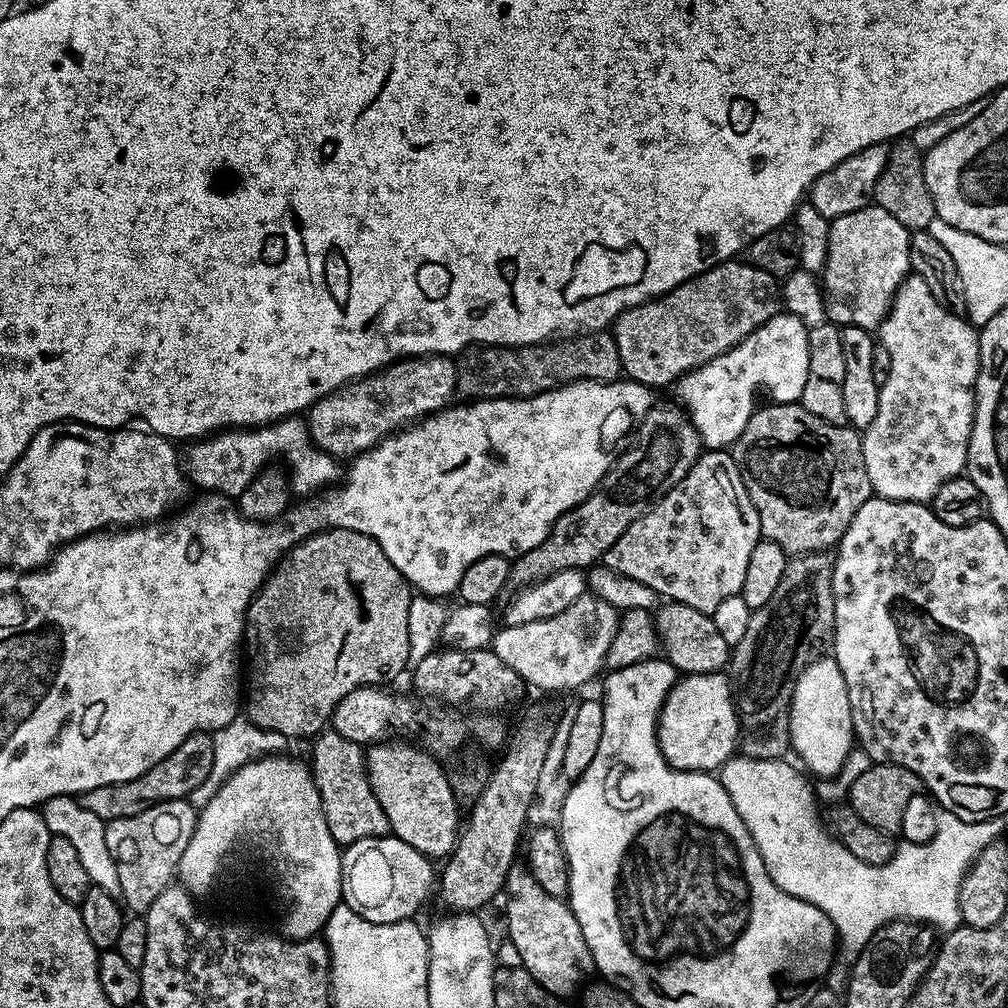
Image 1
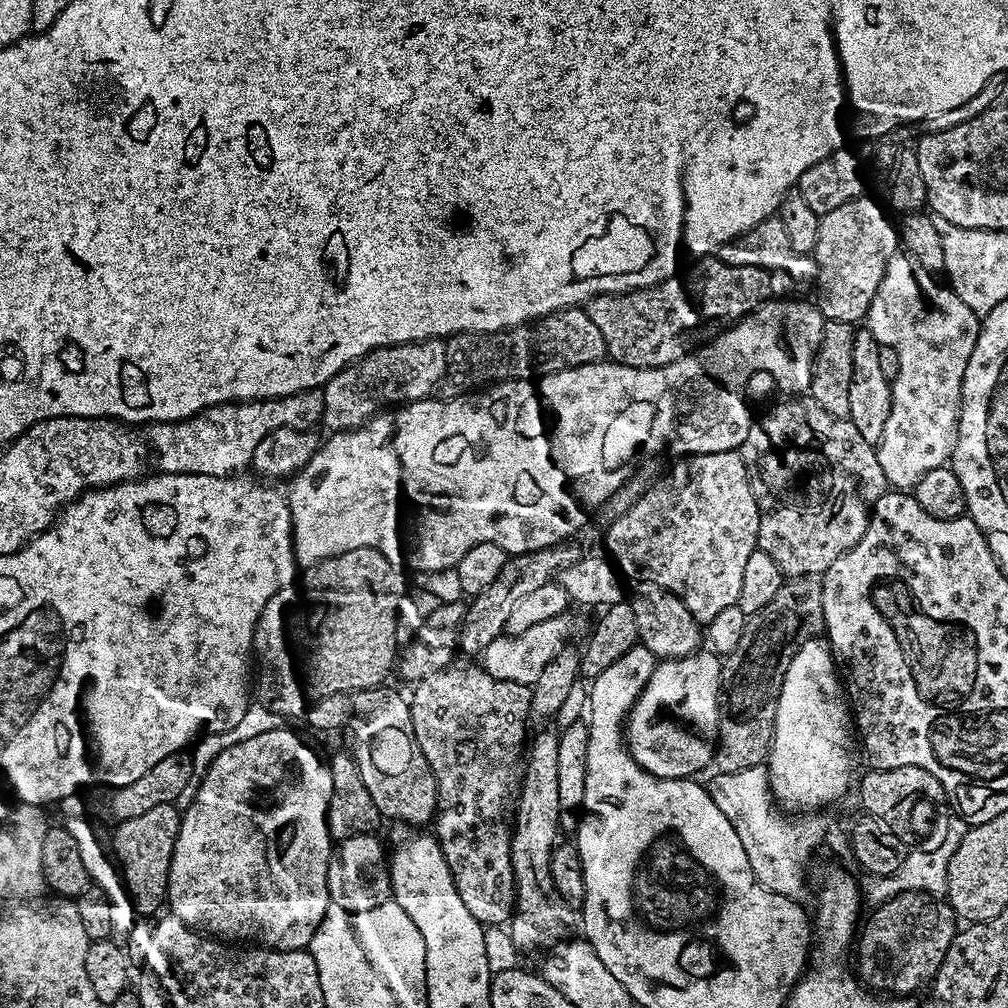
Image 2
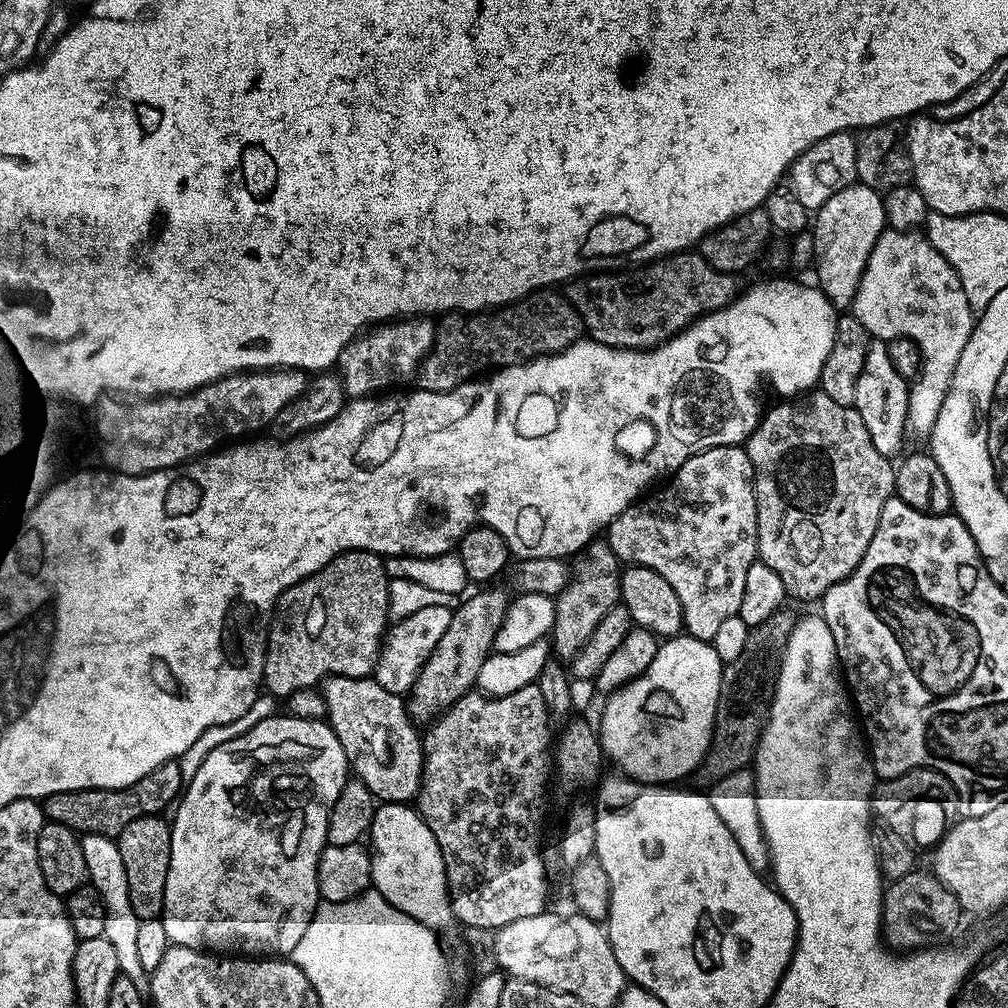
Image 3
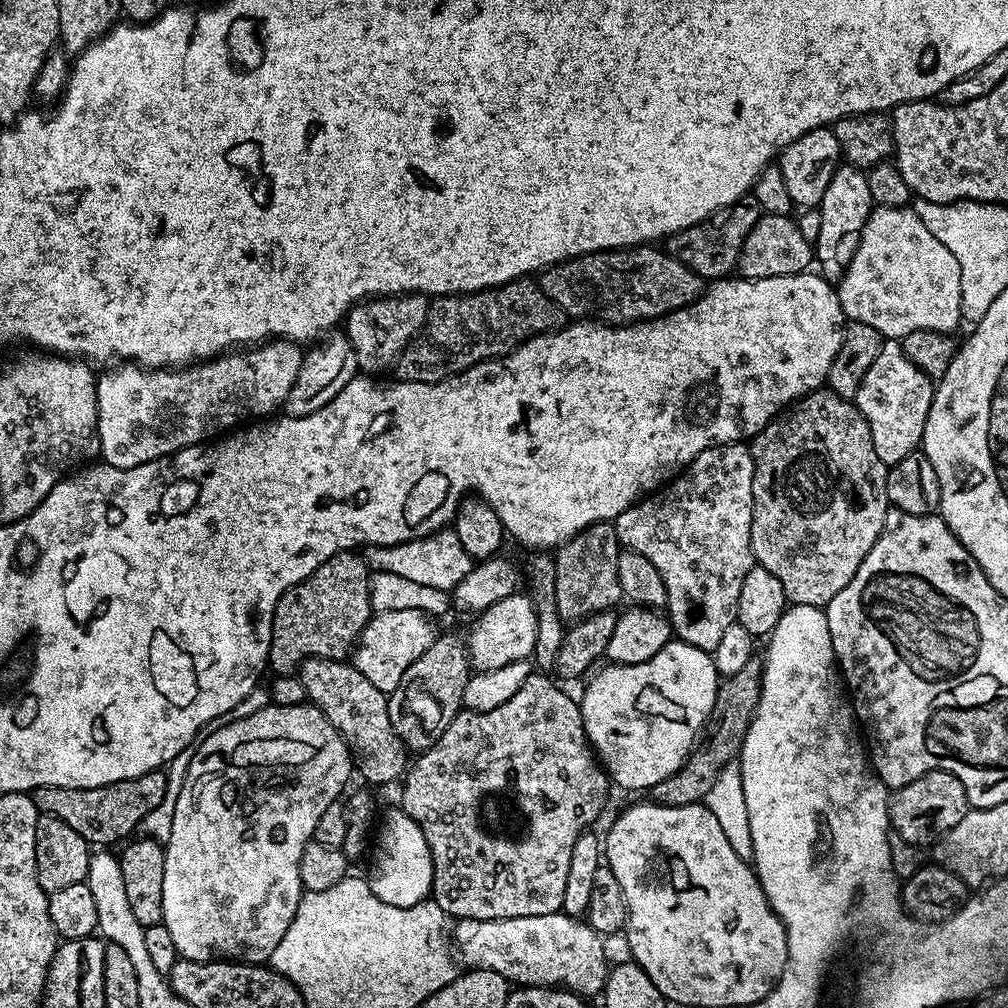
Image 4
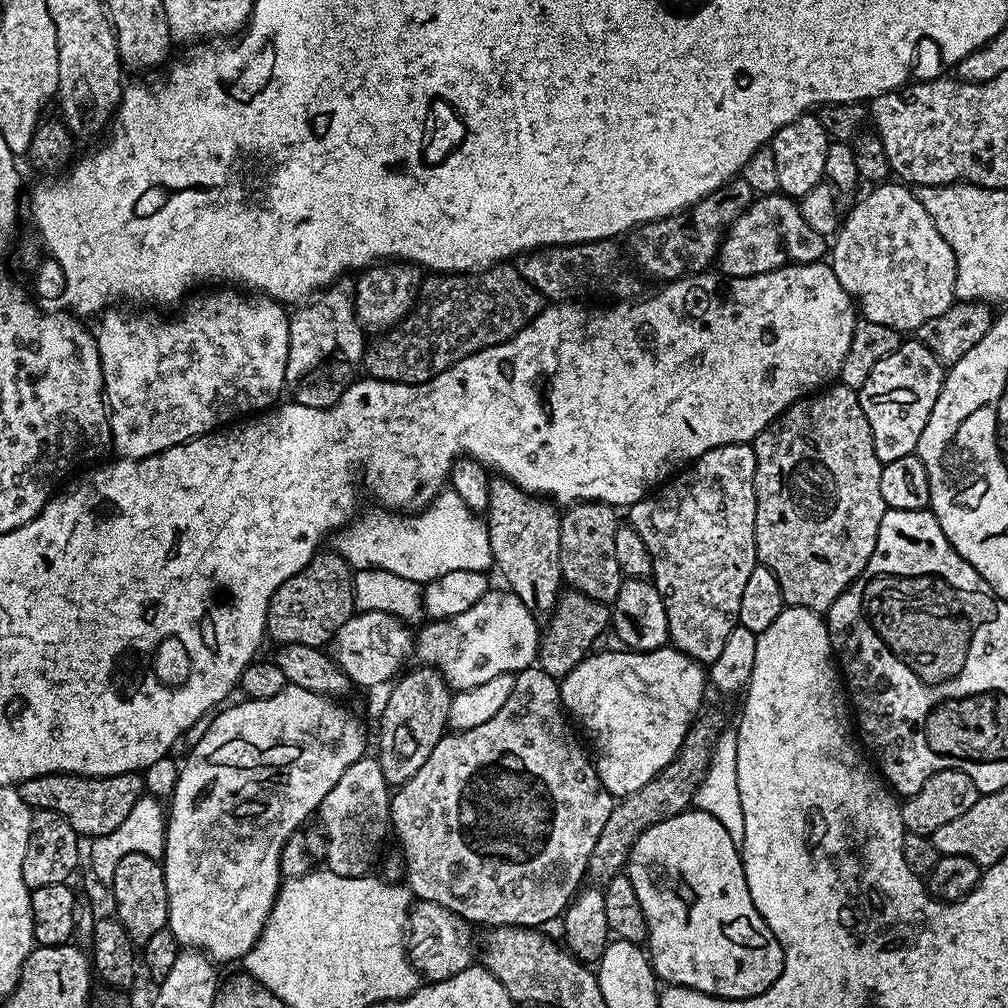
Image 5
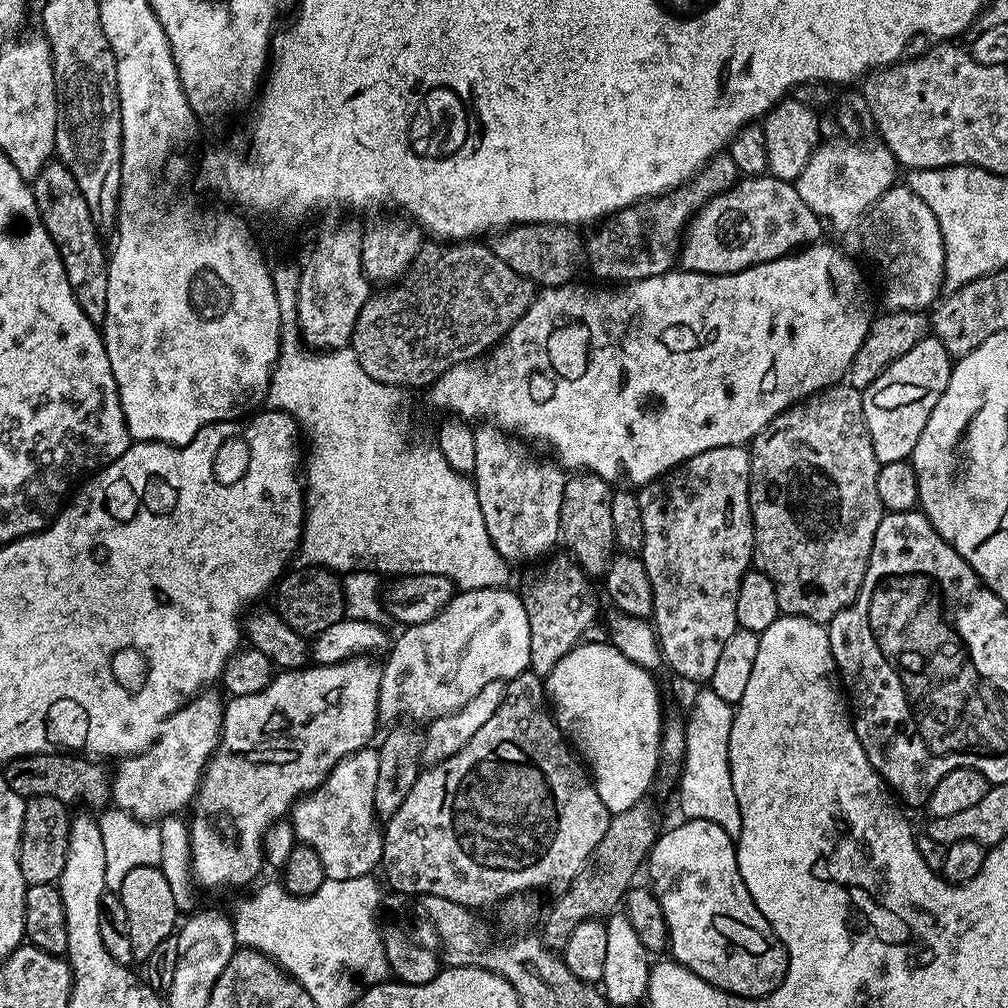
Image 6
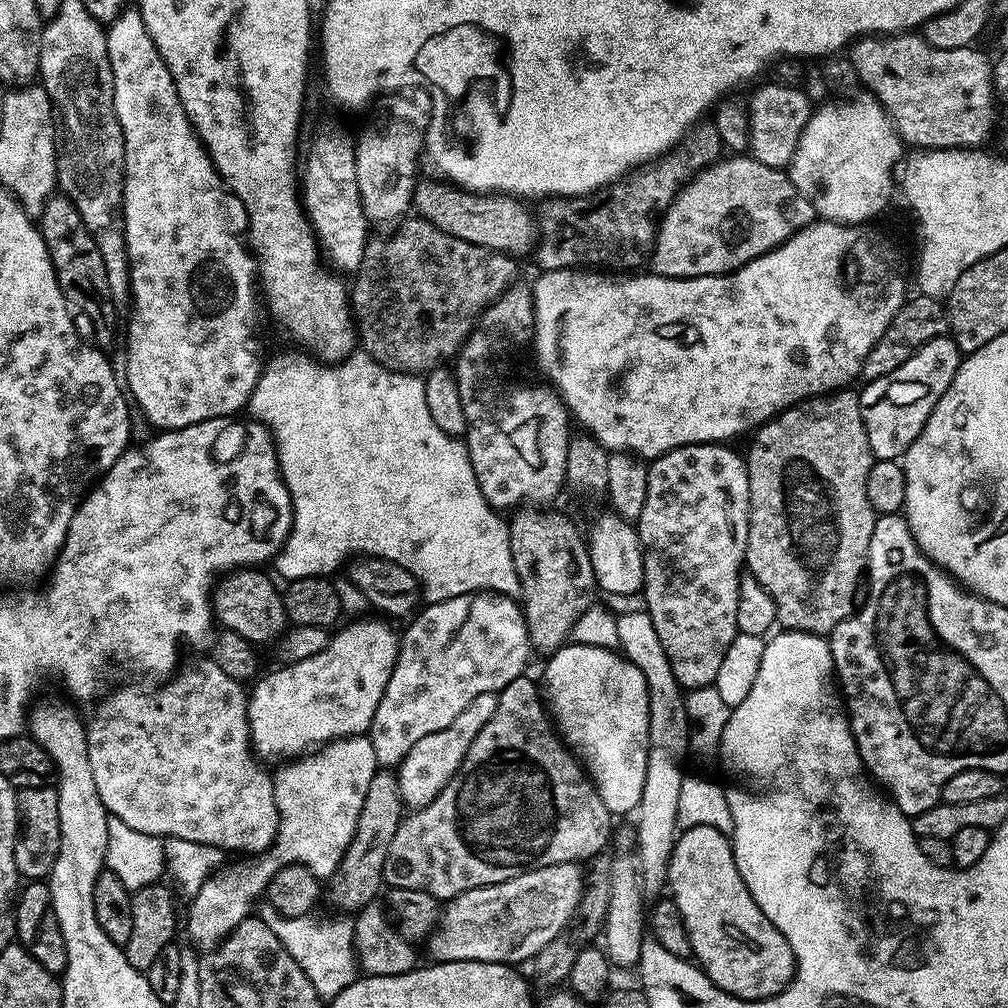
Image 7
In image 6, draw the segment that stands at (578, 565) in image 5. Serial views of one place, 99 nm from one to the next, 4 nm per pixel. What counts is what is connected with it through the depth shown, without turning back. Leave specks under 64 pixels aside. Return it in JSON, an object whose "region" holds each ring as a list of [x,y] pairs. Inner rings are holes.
{"region":[[[587,470],[569,475],[564,482],[560,515],[562,544],[568,547],[567,555],[579,564],[589,578],[603,577],[617,551],[610,507],[613,491],[613,485],[609,481]]]}

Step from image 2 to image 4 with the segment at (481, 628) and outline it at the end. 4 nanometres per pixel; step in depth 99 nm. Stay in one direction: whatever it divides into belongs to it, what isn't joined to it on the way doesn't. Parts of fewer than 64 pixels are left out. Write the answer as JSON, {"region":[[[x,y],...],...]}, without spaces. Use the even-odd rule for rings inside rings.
{"region":[[[444,634],[437,635],[422,658],[402,674],[402,682],[388,696],[388,709],[390,726],[394,726],[394,734],[398,734],[405,749],[419,754],[446,734],[446,726],[450,726],[456,713],[461,711],[469,675],[470,661],[465,641]]]}

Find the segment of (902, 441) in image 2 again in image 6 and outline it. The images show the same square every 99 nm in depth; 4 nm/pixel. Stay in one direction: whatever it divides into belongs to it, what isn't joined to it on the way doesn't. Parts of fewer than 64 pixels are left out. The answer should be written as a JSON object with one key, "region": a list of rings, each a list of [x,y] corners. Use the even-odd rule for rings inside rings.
{"region":[[[906,186],[887,188],[882,198],[878,198],[852,225],[847,236],[847,251],[857,257],[860,255],[859,259],[881,276],[885,309],[924,312],[937,303],[944,286],[942,230],[938,218],[934,218],[934,210],[930,210],[918,194]]]}

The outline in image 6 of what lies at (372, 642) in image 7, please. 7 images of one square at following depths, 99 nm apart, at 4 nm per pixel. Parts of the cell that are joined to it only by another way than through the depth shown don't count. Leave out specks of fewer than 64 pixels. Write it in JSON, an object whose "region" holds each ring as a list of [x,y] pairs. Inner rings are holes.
{"region":[[[368,654],[351,656],[337,664],[312,664],[302,668],[280,670],[273,675],[266,690],[258,694],[233,696],[224,705],[224,725],[220,728],[220,745],[212,751],[204,776],[190,805],[192,820],[187,825],[191,852],[191,875],[208,888],[229,884],[240,888],[260,872],[265,863],[264,834],[277,820],[291,813],[293,804],[314,791],[342,758],[359,748],[369,747],[380,720],[378,698],[382,668]]]}

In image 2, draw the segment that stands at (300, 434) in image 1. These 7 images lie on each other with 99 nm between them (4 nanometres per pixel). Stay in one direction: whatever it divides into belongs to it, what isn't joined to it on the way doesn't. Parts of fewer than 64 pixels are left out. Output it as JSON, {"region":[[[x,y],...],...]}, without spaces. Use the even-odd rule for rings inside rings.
{"region":[[[319,388],[279,396],[277,400],[242,400],[235,404],[215,404],[185,420],[147,425],[146,443],[151,449],[151,459],[156,459],[160,472],[231,476],[243,473],[251,465],[258,442],[262,442],[270,430],[315,429],[321,423],[323,405],[324,393]]]}

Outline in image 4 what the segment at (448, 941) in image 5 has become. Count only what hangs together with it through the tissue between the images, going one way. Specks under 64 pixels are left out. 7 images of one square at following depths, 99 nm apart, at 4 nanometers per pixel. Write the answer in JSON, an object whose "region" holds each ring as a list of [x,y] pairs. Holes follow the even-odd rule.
{"region":[[[563,910],[554,914],[538,914],[537,916],[527,916],[526,918],[498,918],[497,920],[457,919],[451,925],[450,936],[454,941],[455,947],[458,949],[458,960],[461,965],[468,964],[464,966],[467,966],[469,969],[481,968],[482,970],[494,970],[498,974],[502,974],[504,980],[516,986],[531,986],[534,988],[554,988],[559,986],[561,989],[576,993],[581,998],[589,998],[588,996],[599,997],[603,993],[610,971],[608,952],[604,949],[604,944],[606,944],[605,937],[601,936],[599,932],[595,932],[583,919],[568,916]]]}

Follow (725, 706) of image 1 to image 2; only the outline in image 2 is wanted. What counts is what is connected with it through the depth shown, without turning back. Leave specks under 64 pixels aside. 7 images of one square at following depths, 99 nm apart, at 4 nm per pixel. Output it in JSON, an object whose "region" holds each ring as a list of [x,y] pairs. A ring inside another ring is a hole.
{"region":[[[697,650],[680,660],[659,661],[626,721],[628,753],[658,778],[695,777],[695,772],[713,763],[720,734],[721,699],[720,668],[711,651]]]}

